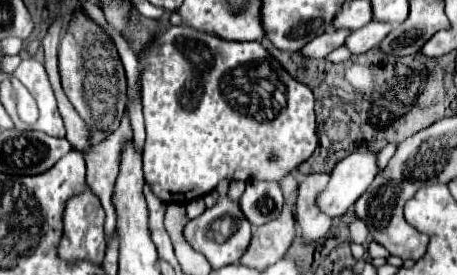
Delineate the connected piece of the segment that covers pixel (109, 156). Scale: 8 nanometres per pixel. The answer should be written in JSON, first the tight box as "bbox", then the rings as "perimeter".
{"bbox":[83,112,133,236],"perimeter":[[[125,112],[121,126],[107,136],[103,142],[83,150],[86,162],[86,182],[93,194],[101,200],[105,208],[105,236],[115,230],[117,224],[117,212],[113,206],[113,188],[119,174],[119,162],[123,148],[133,140],[133,128],[129,120],[129,112]]]}

